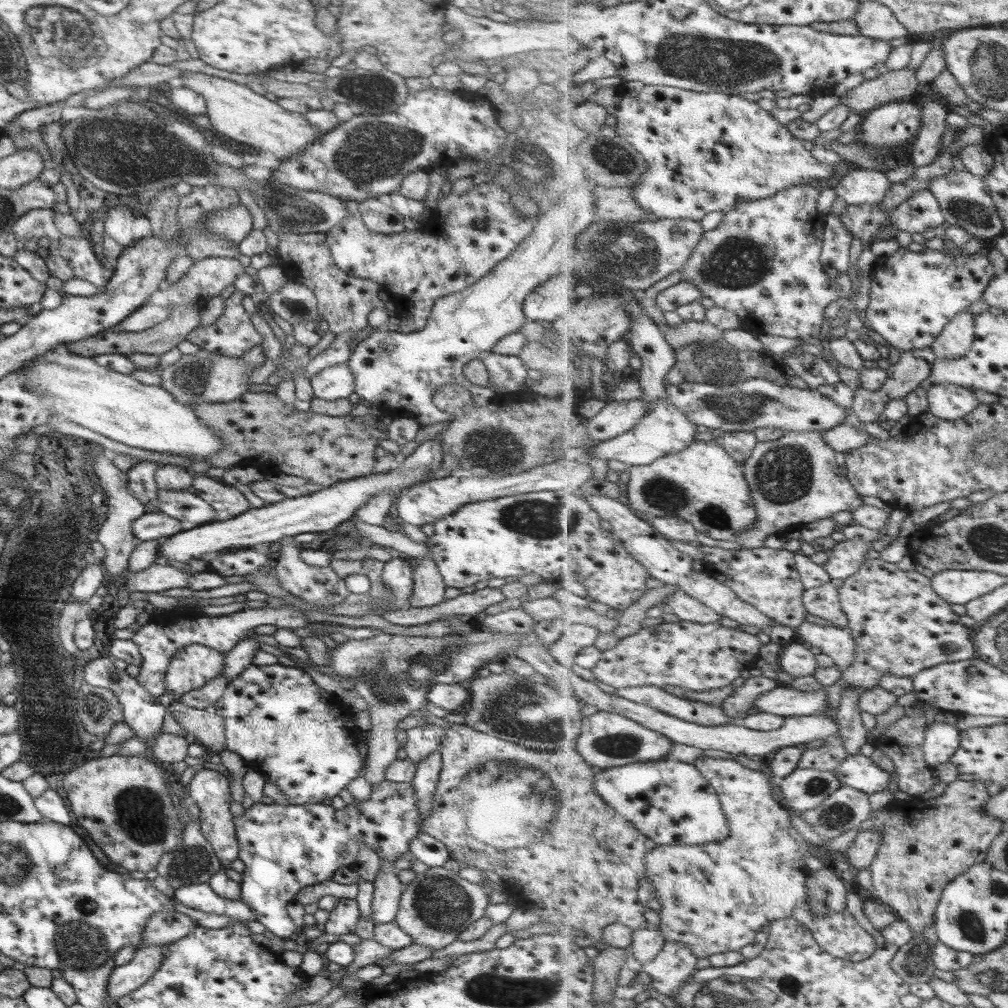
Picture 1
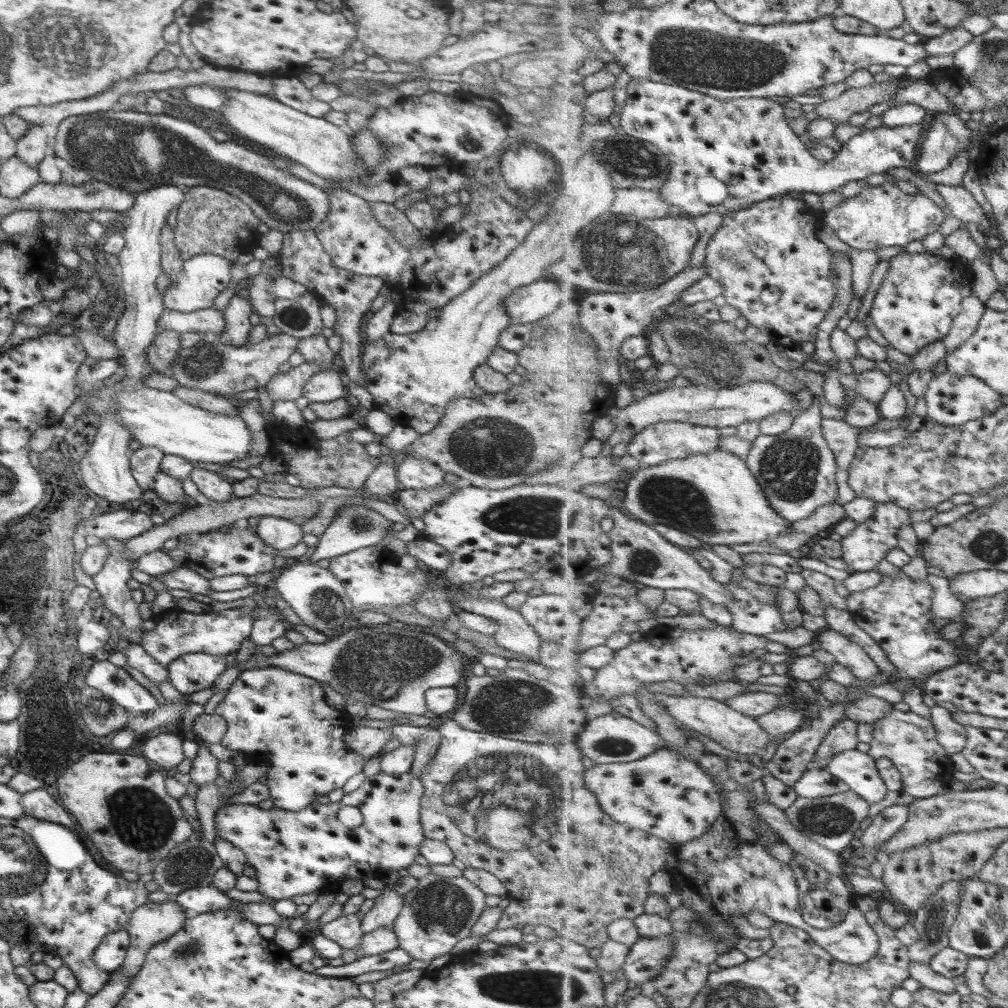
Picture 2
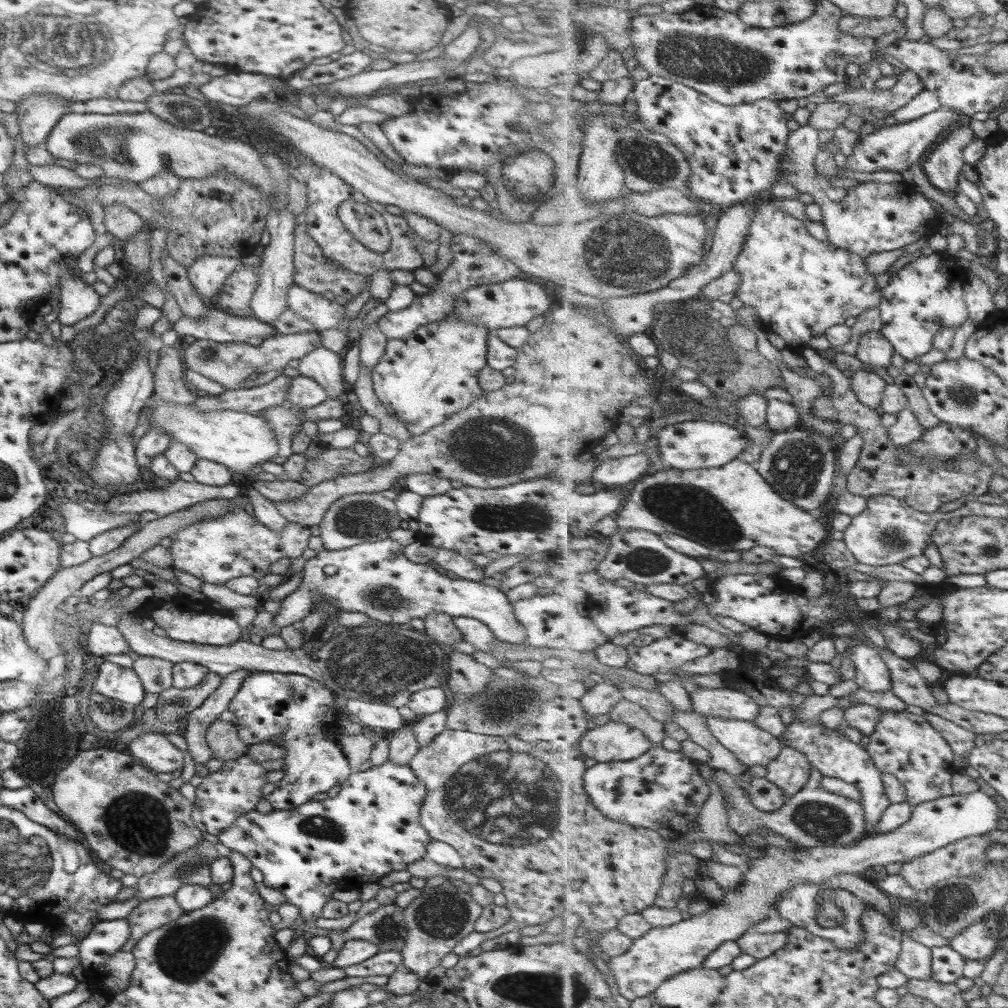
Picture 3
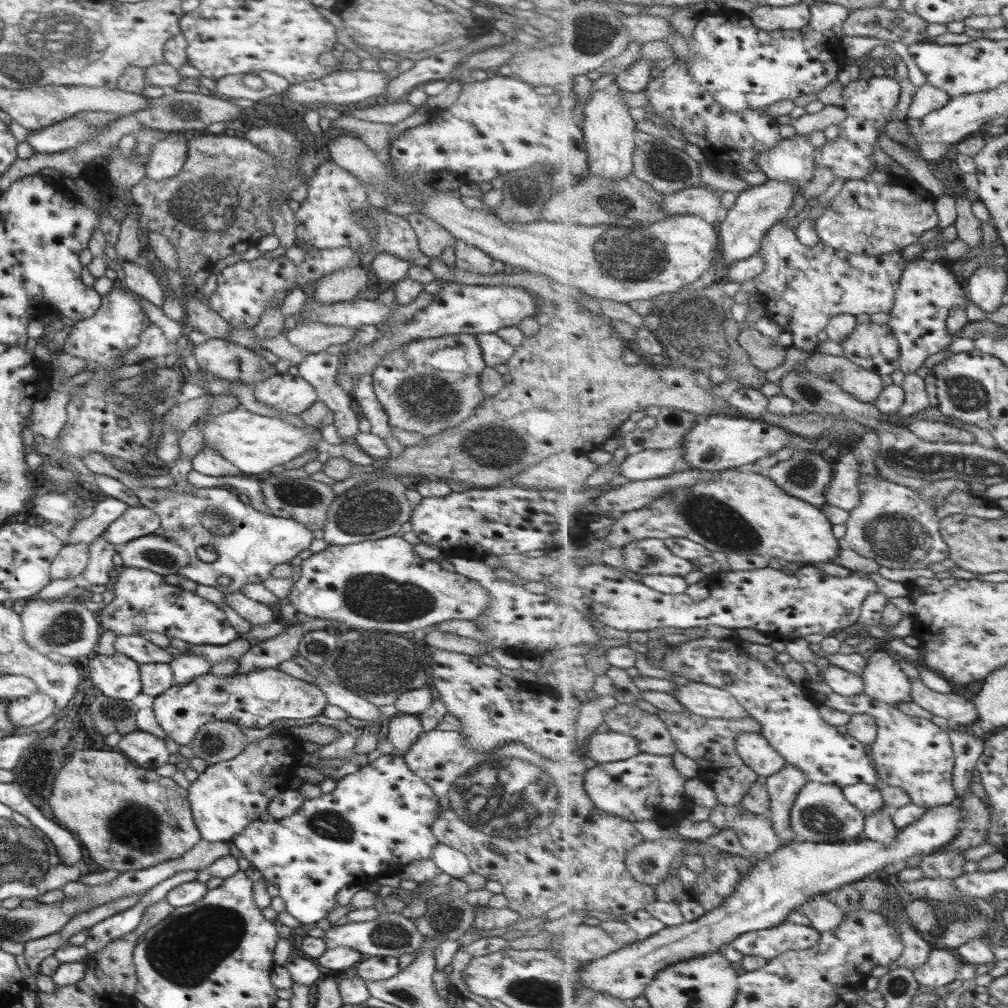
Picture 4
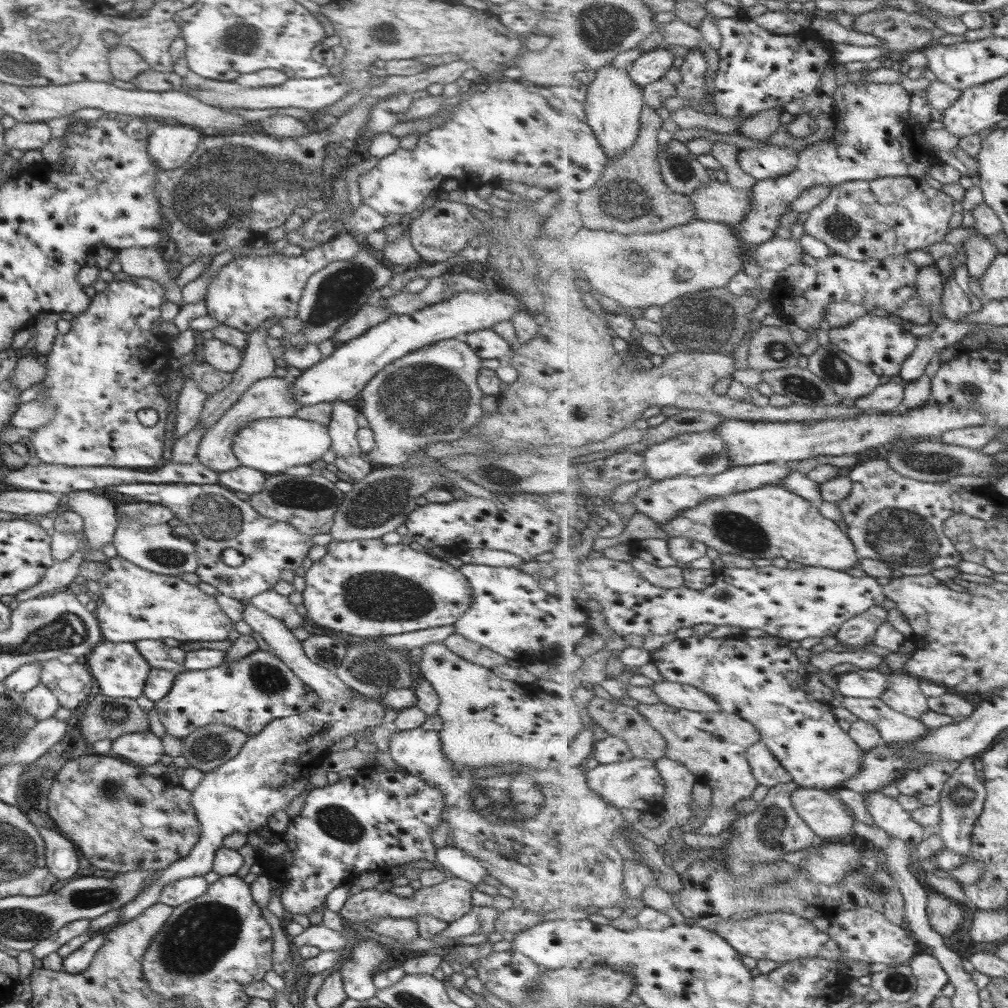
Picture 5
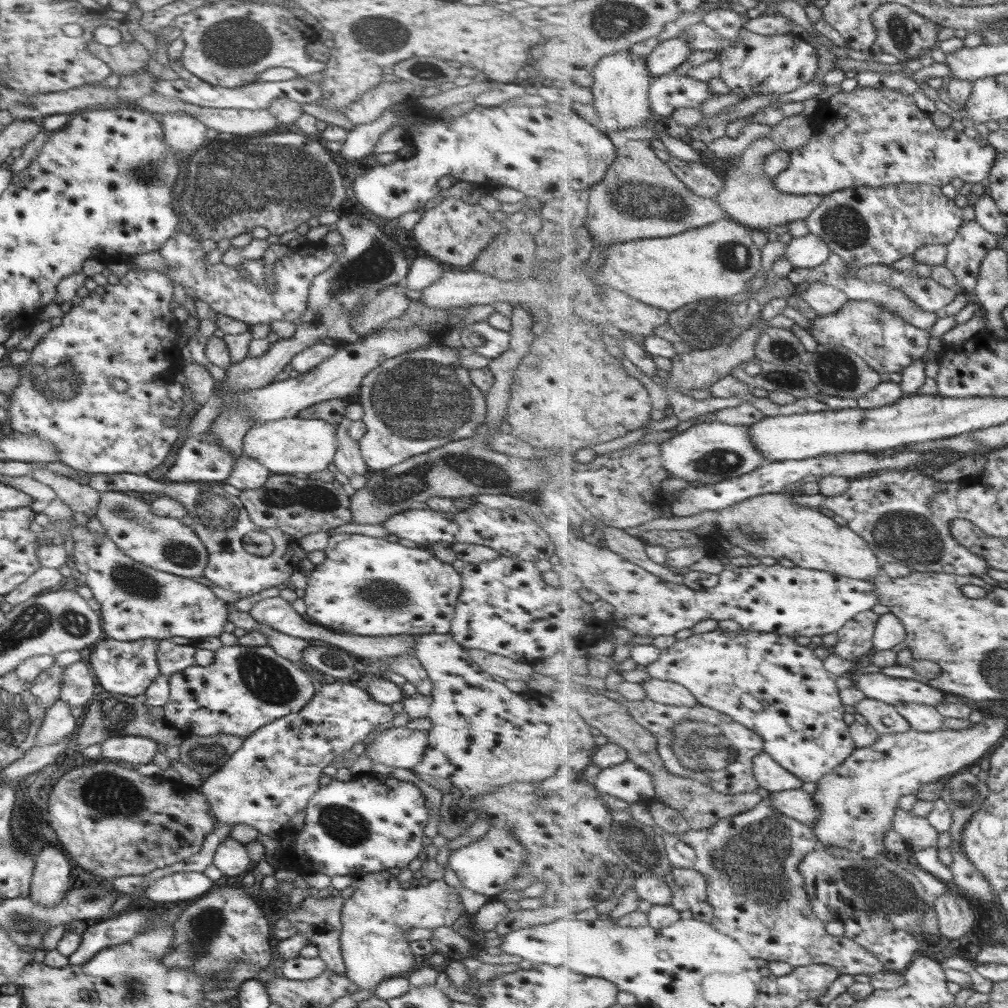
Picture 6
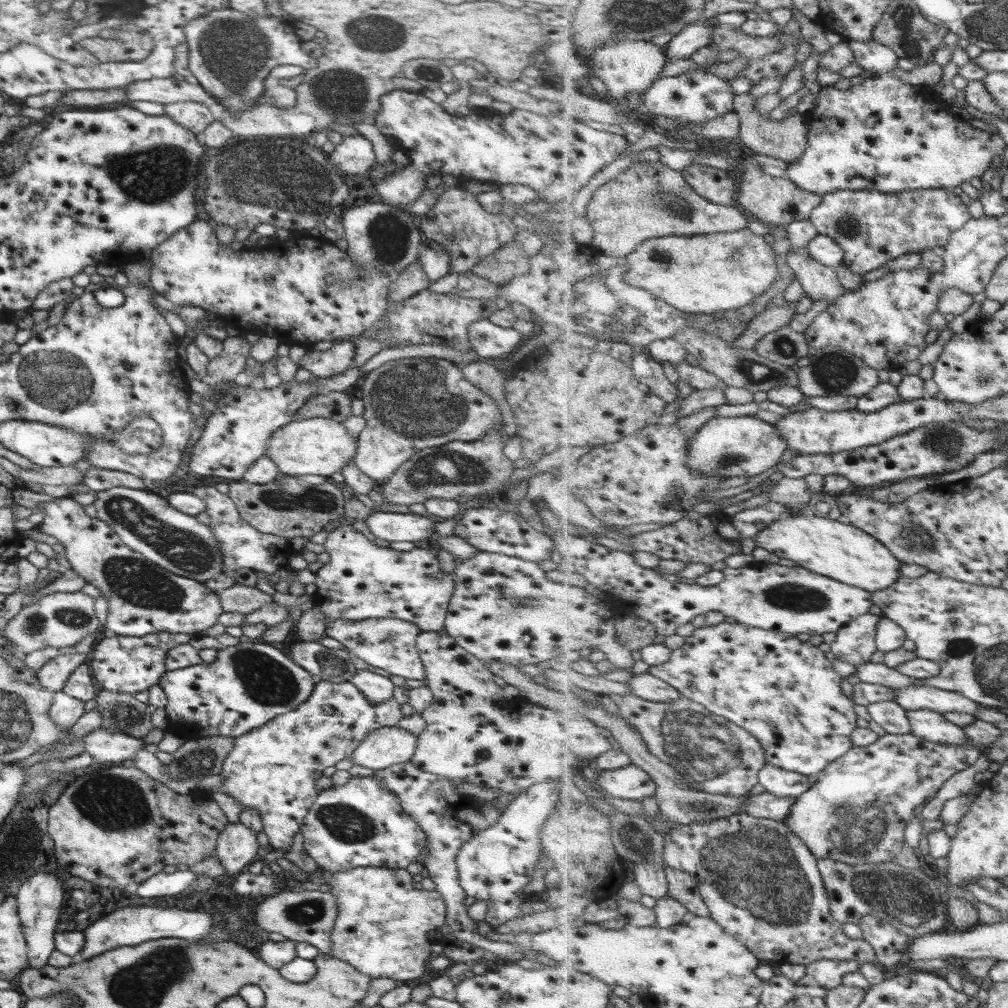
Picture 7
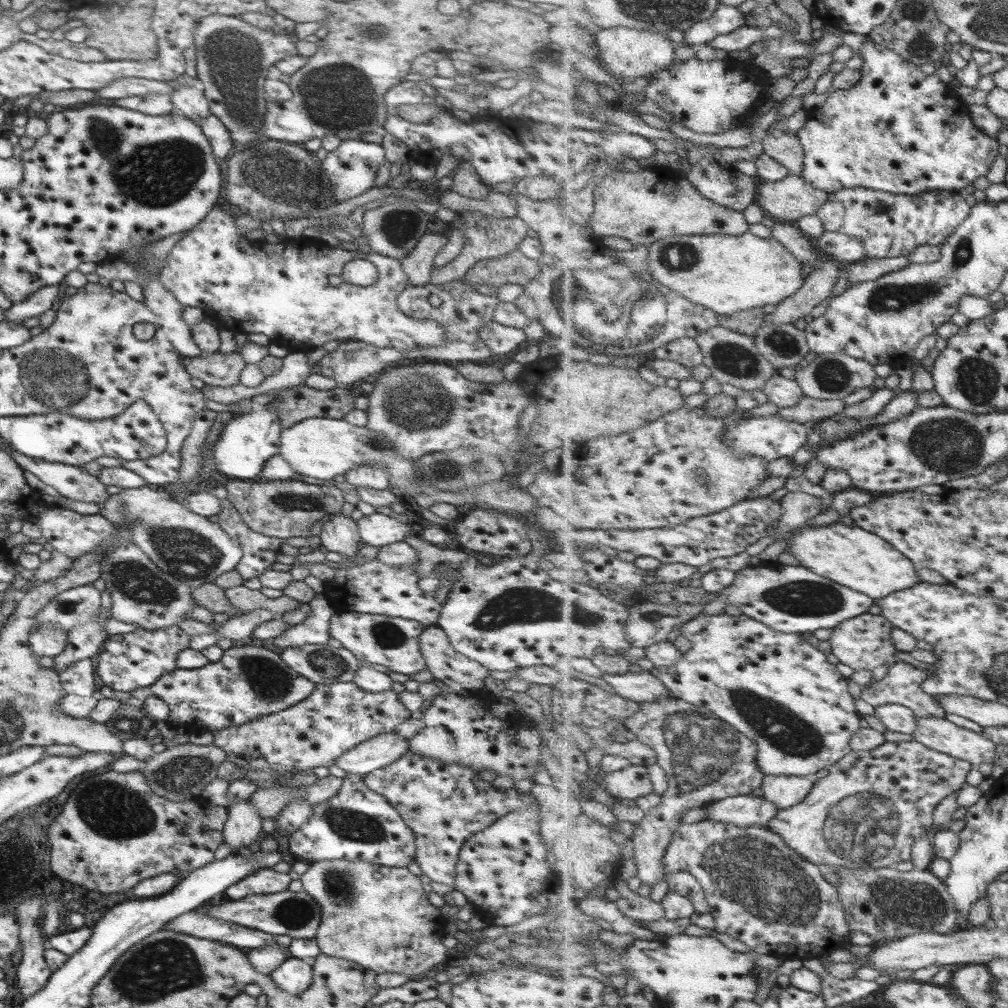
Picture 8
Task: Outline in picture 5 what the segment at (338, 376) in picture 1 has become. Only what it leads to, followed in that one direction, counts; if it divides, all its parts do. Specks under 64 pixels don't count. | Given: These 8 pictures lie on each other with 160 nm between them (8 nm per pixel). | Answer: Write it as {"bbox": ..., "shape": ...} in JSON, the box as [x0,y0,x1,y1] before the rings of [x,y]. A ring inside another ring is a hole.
{"bbox":[195,377,301,473],"shape":[[[271,377],[260,378],[256,380],[229,406],[229,410],[223,412],[223,415],[219,416],[217,420],[212,422],[209,428],[206,428],[202,434],[200,443],[195,458],[204,465],[207,465],[215,472],[221,473],[240,465],[237,457],[232,451],[232,442],[234,434],[241,430],[244,424],[249,424],[259,418],[273,418],[273,417],[291,417],[301,405],[297,401],[293,400],[293,397],[289,395],[288,384],[291,382],[289,377]]]}

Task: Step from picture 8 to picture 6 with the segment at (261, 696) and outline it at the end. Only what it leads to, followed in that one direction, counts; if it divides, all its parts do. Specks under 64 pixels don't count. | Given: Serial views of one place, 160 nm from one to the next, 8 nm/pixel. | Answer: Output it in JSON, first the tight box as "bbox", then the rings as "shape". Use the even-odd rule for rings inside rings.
{"bbox":[163,645,316,740],"shape":[[[221,645],[213,651],[213,662],[207,666],[195,664],[170,674],[166,677],[168,682],[168,699],[163,704],[163,719],[165,722],[179,730],[184,736],[213,736],[223,733],[237,736],[243,740],[248,738],[255,730],[269,724],[273,719],[296,713],[305,706],[316,691],[308,674],[286,658],[275,654],[275,651],[265,646],[231,646]]]}

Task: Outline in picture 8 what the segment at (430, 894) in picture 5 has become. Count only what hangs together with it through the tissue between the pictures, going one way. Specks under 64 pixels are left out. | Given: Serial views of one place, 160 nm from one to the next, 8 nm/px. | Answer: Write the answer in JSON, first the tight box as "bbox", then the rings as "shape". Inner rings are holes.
{"bbox":[301,860,447,976],"shape":[[[322,860],[309,864],[301,874],[301,891],[308,894],[320,910],[320,923],[314,939],[321,954],[357,963],[375,974],[399,972],[407,976],[421,974],[435,964],[445,963],[447,947],[441,943],[446,936],[446,918],[427,901],[417,876],[406,868],[387,868],[365,861]]]}

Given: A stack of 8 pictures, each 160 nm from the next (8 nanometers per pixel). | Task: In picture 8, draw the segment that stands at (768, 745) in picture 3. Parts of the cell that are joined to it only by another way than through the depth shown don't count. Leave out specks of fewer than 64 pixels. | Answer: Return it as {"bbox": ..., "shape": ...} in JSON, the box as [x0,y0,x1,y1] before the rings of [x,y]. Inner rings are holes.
{"bbox":[762,775,815,809],"shape":[[[767,775],[762,786],[765,799],[781,809],[789,809],[808,798],[815,785],[813,777]]]}

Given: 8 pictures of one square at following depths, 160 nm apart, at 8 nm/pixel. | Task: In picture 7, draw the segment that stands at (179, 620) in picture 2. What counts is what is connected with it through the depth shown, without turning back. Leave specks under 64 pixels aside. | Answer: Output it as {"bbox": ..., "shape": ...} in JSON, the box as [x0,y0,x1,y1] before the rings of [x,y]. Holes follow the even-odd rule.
{"bbox":[40,497,222,637],"shape":[[[70,497],[55,499],[44,507],[40,532],[53,536],[63,547],[71,570],[99,590],[108,604],[107,634],[141,637],[153,633],[190,634],[213,626],[222,613],[217,595],[196,580],[171,574],[149,562],[142,554],[121,544],[117,534],[97,517],[90,518]]]}

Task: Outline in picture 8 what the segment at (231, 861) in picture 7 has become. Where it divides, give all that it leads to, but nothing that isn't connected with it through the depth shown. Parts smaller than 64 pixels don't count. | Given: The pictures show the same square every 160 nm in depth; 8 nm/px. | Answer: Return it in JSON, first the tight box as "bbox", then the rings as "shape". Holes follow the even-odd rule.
{"bbox":[222,800,262,855],"shape":[[[248,800],[231,804],[226,808],[226,812],[228,818],[223,827],[222,842],[230,846],[231,855],[239,855],[239,847],[248,848],[257,836],[262,836],[262,818]]]}

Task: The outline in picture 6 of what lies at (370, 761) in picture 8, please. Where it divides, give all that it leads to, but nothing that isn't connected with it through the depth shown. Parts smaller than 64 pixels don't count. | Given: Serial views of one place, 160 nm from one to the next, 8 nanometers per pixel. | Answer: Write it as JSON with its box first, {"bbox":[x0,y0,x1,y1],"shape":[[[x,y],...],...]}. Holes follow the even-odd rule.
{"bbox":[364,726,426,771],"shape":[[[398,726],[379,732],[364,753],[373,763],[411,771],[421,762],[426,746],[425,733]]]}

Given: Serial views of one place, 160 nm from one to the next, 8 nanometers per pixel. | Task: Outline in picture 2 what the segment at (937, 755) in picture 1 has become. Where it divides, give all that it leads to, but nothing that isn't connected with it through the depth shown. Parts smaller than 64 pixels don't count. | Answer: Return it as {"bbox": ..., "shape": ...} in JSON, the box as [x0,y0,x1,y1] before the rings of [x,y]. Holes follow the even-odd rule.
{"bbox":[929,704,967,755],"shape":[[[935,704],[929,708],[932,721],[937,730],[937,742],[941,744],[949,755],[957,754],[965,749],[967,743],[966,727],[959,724],[945,707]]]}

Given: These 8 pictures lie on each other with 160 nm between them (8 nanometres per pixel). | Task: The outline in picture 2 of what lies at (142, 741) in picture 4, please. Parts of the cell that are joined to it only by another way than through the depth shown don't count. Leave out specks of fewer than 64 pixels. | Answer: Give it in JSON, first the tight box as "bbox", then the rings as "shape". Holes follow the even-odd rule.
{"bbox":[141,734,184,771],"shape":[[[158,734],[142,740],[141,757],[152,767],[168,771],[184,759],[181,749],[183,738],[180,735]]]}

